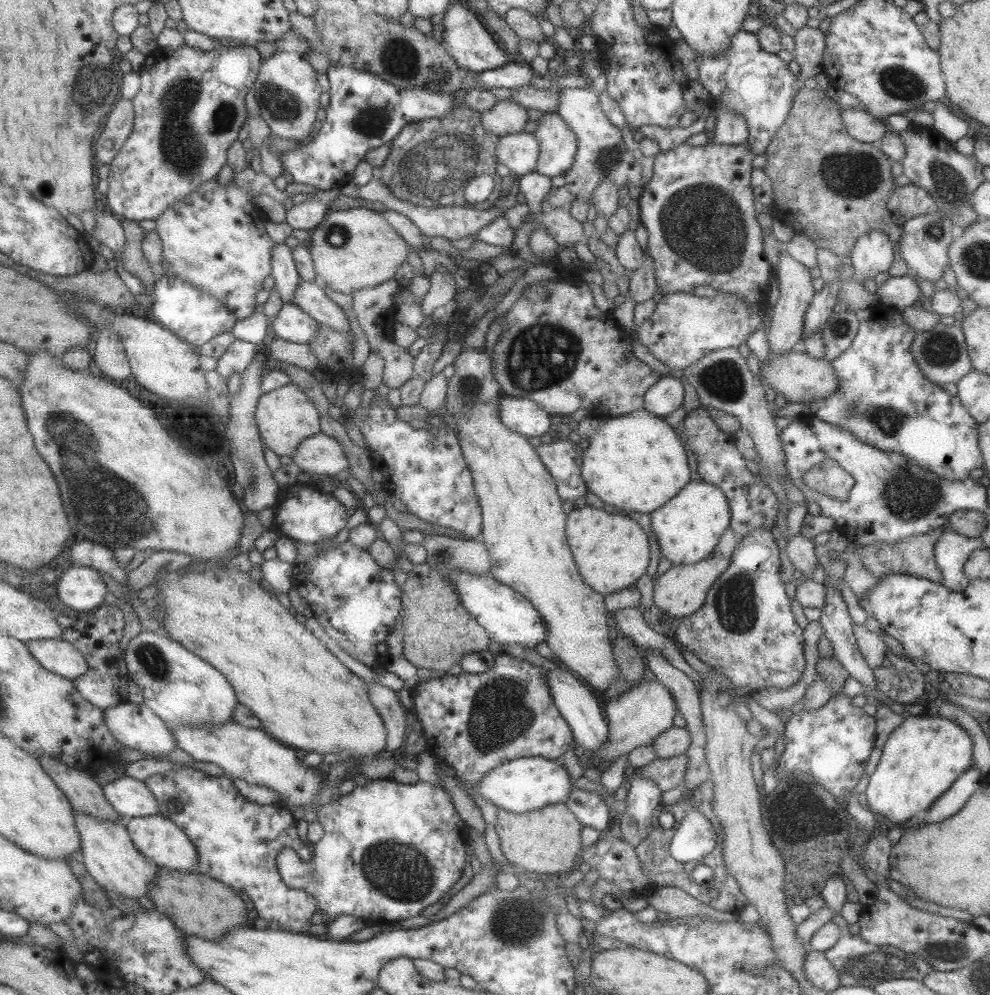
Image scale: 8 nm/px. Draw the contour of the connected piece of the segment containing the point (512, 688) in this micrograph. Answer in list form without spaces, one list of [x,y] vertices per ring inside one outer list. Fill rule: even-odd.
[[[504,653],[502,656],[497,656],[492,668],[489,668],[486,672],[474,674],[464,671],[458,675],[444,673],[441,677],[427,679],[415,685],[414,688],[410,689],[411,697],[414,701],[414,710],[416,711],[416,715],[418,715],[418,721],[422,724],[422,729],[424,729],[423,737],[428,744],[427,749],[429,753],[438,761],[442,761],[444,764],[454,768],[456,770],[456,776],[462,781],[468,782],[470,786],[474,786],[479,781],[479,778],[482,778],[482,775],[486,774],[489,770],[515,758],[544,757],[561,761],[563,754],[568,752],[576,740],[570,726],[566,723],[562,715],[560,715],[558,708],[556,708],[554,701],[551,699],[550,690],[548,690],[547,685],[547,676],[545,676],[546,671],[542,670],[540,666],[532,666],[526,660],[518,660],[518,658],[512,658],[512,656]]]

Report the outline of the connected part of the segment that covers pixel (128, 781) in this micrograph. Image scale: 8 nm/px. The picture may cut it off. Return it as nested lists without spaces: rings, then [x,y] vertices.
[[[125,774],[103,786],[104,796],[122,817],[150,816],[159,812],[154,793],[144,784]]]

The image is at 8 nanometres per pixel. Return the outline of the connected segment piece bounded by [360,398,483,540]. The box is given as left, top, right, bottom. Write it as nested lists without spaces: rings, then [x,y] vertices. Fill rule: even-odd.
[[[387,398],[376,401],[360,430],[367,442],[373,468],[383,473],[384,489],[392,497],[405,502],[408,512],[418,518],[462,532],[466,538],[481,539],[481,504],[458,434],[447,424],[416,430],[407,421],[397,418],[397,407],[392,406]]]

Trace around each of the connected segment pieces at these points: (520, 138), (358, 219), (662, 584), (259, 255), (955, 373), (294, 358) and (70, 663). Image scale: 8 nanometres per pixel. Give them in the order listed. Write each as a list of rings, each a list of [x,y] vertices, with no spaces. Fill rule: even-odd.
[[[522,132],[500,137],[496,147],[496,157],[501,170],[513,176],[532,173],[537,168],[540,153],[540,142],[534,133]]]
[[[363,207],[330,210],[326,218],[310,232],[307,247],[319,282],[325,282],[323,285],[335,292],[351,295],[362,288],[372,288],[394,279],[396,270],[406,261],[408,253],[423,249],[422,246],[408,246],[382,212]]]
[[[728,527],[721,536],[720,542],[714,547],[712,553],[704,560],[692,564],[680,564],[670,567],[658,579],[654,579],[654,602],[656,607],[670,617],[690,617],[692,614],[702,608],[707,600],[708,590],[714,586],[714,582],[718,580],[718,575],[727,569],[730,564],[732,553],[736,550],[739,540],[734,529]]]
[[[251,167],[235,173],[233,179],[234,183],[226,187],[218,185],[217,179],[209,180],[189,196],[177,200],[155,221],[166,264],[164,276],[180,277],[223,300],[240,320],[255,312],[258,305],[256,293],[262,288],[266,276],[271,274],[271,250],[276,246],[265,226],[267,215],[253,202],[253,196],[262,193],[283,203],[290,198],[294,204],[306,199],[330,204],[340,195],[341,186],[288,197],[284,190],[276,187],[274,179],[264,172],[256,173]]]
[[[940,322],[930,331],[918,331],[911,351],[920,370],[926,375],[926,380],[930,380],[936,386],[957,384],[965,374],[973,369],[965,334],[960,324],[944,325]]]
[[[276,337],[267,349],[270,357],[307,371],[312,372],[319,366],[318,359],[311,353],[310,347],[306,343],[288,342]]]
[[[37,638],[25,644],[40,665],[61,677],[74,680],[88,669],[84,656],[67,640]]]

